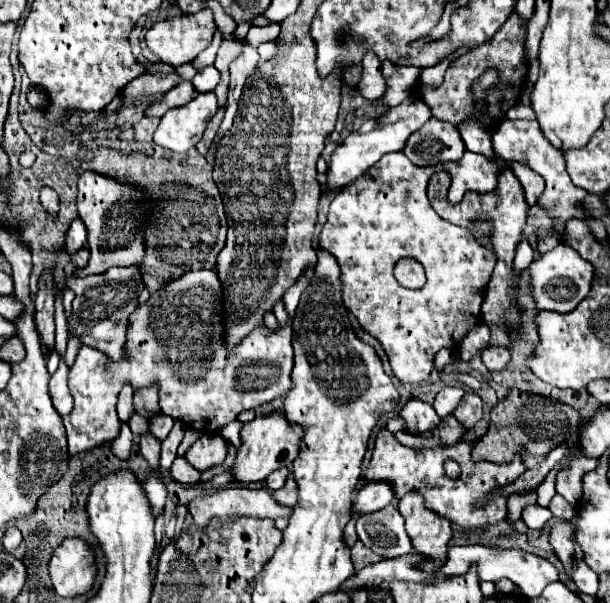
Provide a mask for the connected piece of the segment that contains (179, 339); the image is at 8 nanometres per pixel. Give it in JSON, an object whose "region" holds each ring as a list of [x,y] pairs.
{"region":[[[215,269],[187,271],[181,277],[165,281],[163,287],[151,293],[147,303],[137,305],[135,313],[131,313],[131,321],[127,325],[129,355],[123,361],[111,361],[111,357],[105,357],[105,353],[99,353],[99,349],[81,347],[73,367],[69,369],[69,391],[75,399],[75,405],[73,411],[63,417],[68,453],[75,455],[99,445],[109,445],[119,437],[121,425],[115,405],[123,385],[131,385],[135,391],[155,385],[159,389],[161,411],[173,419],[181,419],[187,427],[193,427],[197,431],[219,431],[223,425],[233,421],[241,411],[255,409],[277,397],[283,397],[291,387],[293,369],[291,321],[299,305],[299,297],[309,283],[309,277],[303,275],[291,289],[287,289],[287,295],[283,295],[285,311],[289,315],[287,325],[279,325],[275,331],[271,331],[265,325],[259,325],[259,329],[253,329],[247,335],[247,339],[243,339],[239,345],[227,347],[223,325],[223,287]]]}

